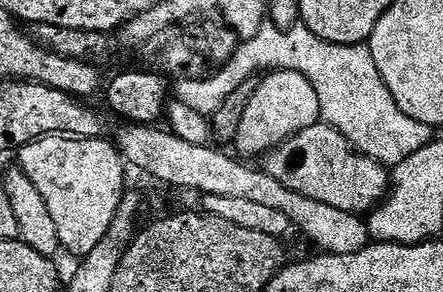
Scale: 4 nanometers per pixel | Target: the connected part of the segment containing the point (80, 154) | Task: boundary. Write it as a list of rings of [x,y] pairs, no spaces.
[[[47,135],[18,148],[17,155],[18,166],[45,199],[49,217],[53,219],[65,251],[67,247],[68,253],[76,257],[93,253],[107,235],[115,212],[119,210],[119,190],[123,187],[125,163],[118,150],[106,138],[76,139]]]

